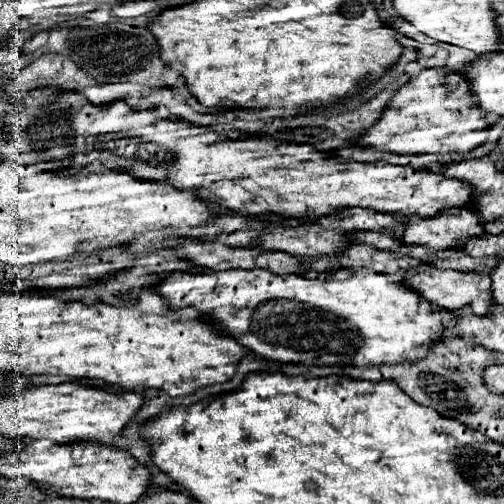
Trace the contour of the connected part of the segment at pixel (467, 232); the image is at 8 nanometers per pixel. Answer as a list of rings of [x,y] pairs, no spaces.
[[[449,209],[429,219],[409,217],[405,227],[407,245],[425,245],[431,251],[463,249],[471,237],[485,235],[481,217],[471,209]]]

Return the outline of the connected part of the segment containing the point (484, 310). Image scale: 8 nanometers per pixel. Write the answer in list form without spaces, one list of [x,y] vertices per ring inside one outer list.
[[[421,265],[419,269],[413,269],[407,273],[407,285],[423,295],[429,303],[455,311],[465,305],[471,307],[475,315],[489,315],[493,309],[493,295],[491,295],[491,279],[489,275],[479,275],[479,273],[461,273],[461,271],[443,271],[433,265]]]

